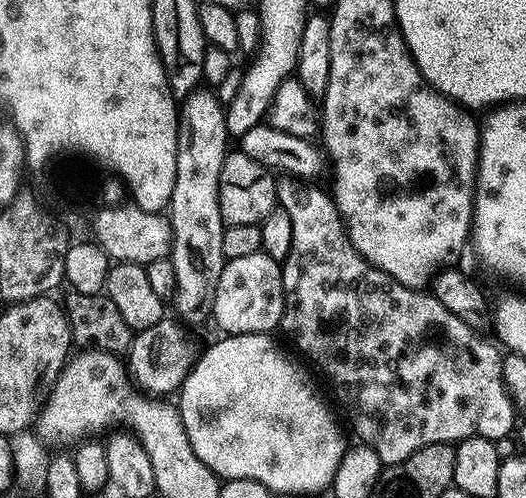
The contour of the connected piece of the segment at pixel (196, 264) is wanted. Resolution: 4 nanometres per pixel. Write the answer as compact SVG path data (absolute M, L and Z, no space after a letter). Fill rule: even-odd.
M196 88L181 102L179 116L179 151L177 176L169 203L173 245L169 255L177 272L177 288L173 299L178 317L184 323L208 321L215 308L217 280L221 280L223 263L221 236L225 229L219 211L219 181L229 153L229 135L224 103L211 88Z

